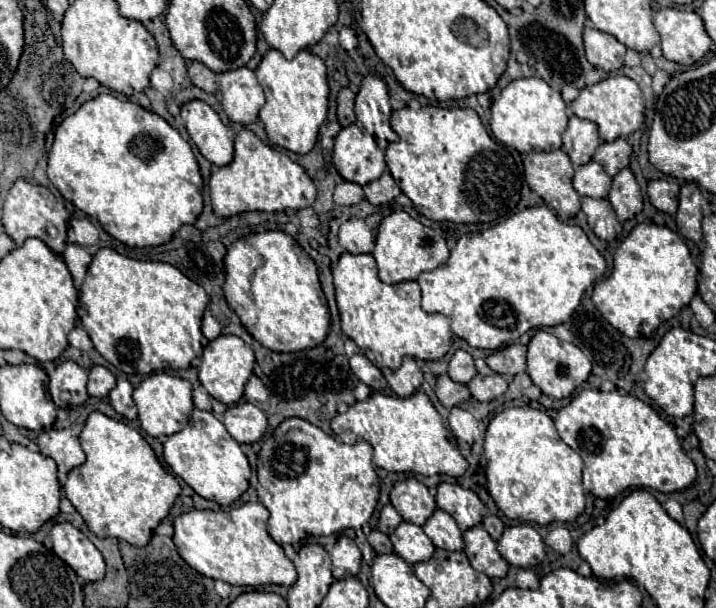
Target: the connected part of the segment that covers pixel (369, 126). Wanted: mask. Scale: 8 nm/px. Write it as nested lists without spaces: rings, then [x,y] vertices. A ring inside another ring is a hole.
[[[365,76],[355,98],[355,116],[363,128],[381,140],[397,142],[399,136],[389,126],[391,104],[387,84],[375,76]]]

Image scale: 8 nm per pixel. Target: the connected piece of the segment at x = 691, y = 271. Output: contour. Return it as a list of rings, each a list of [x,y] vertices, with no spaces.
[[[653,222],[637,224],[615,250],[615,264],[607,278],[599,280],[593,290],[593,304],[601,316],[629,338],[651,336],[665,320],[673,318],[689,304],[697,292],[697,266],[683,238]]]

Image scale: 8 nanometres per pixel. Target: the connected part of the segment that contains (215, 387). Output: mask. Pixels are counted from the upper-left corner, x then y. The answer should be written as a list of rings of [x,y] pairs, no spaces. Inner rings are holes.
[[[223,334],[223,336],[217,336],[215,340],[211,340],[203,350],[203,358],[201,358],[201,366],[199,366],[199,382],[205,386],[205,390],[215,400],[231,406],[231,404],[237,404],[243,400],[243,388],[245,388],[245,382],[249,380],[249,376],[253,374],[253,364],[255,364],[253,350],[249,346],[245,346],[245,342],[239,336]]]

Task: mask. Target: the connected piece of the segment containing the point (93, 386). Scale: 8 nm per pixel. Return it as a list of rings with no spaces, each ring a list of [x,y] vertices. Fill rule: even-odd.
[[[93,366],[89,372],[89,384],[87,384],[87,392],[91,396],[103,398],[109,394],[109,390],[113,390],[115,386],[115,376],[111,370],[107,370],[105,366]]]

